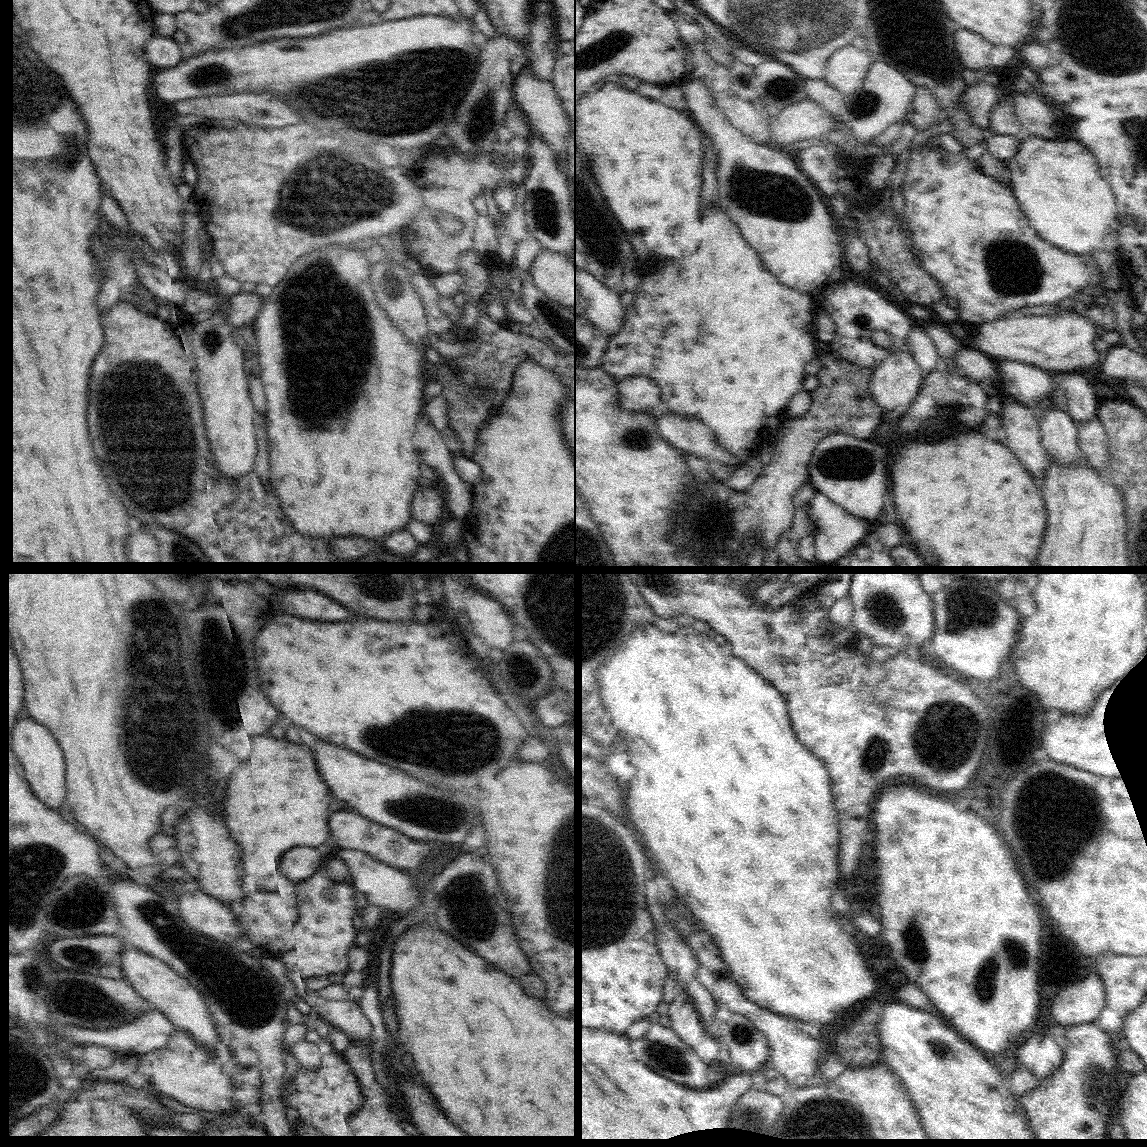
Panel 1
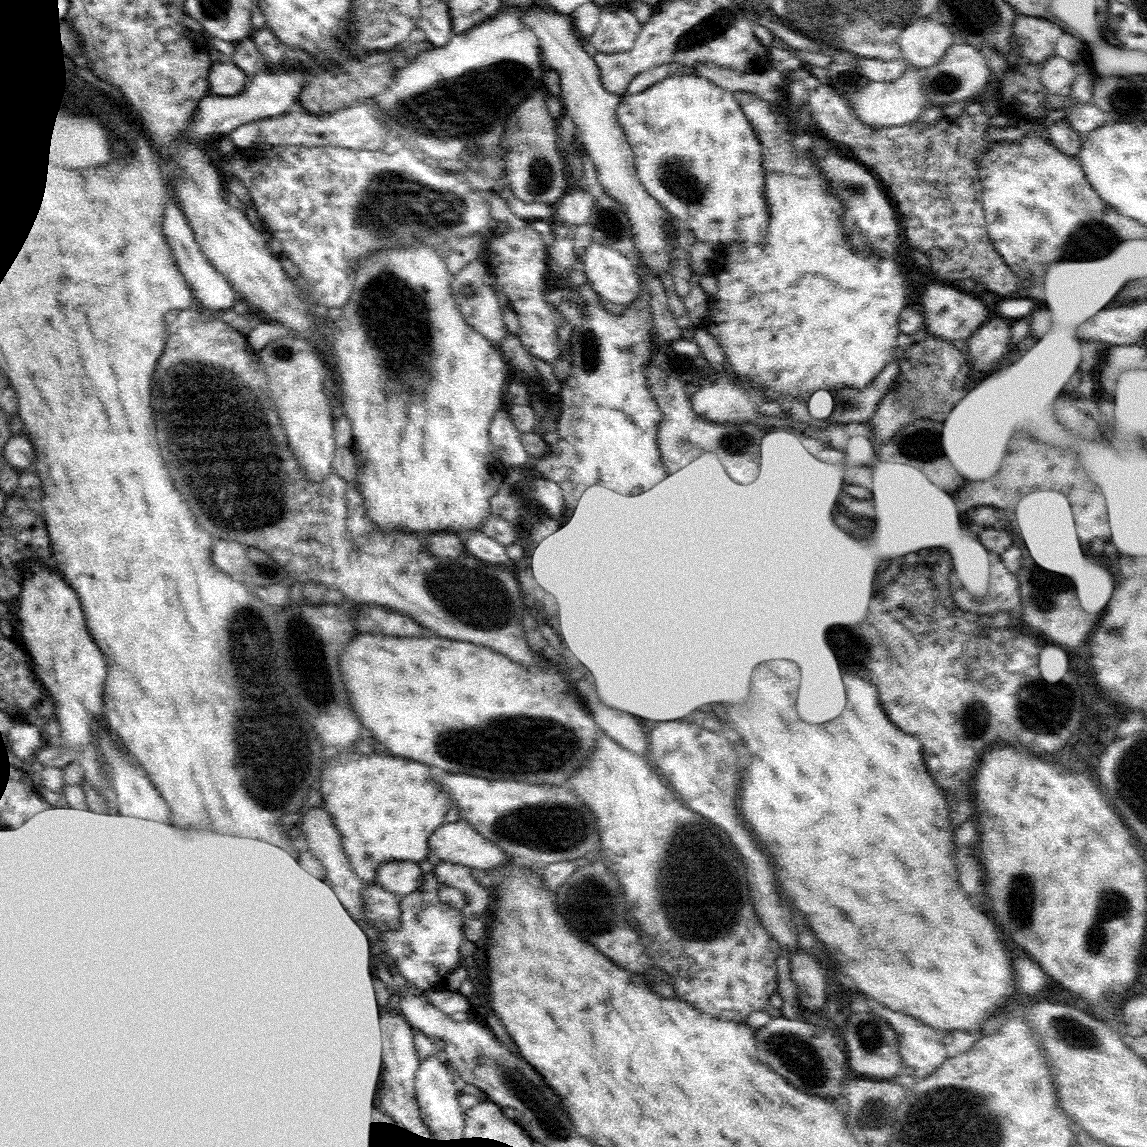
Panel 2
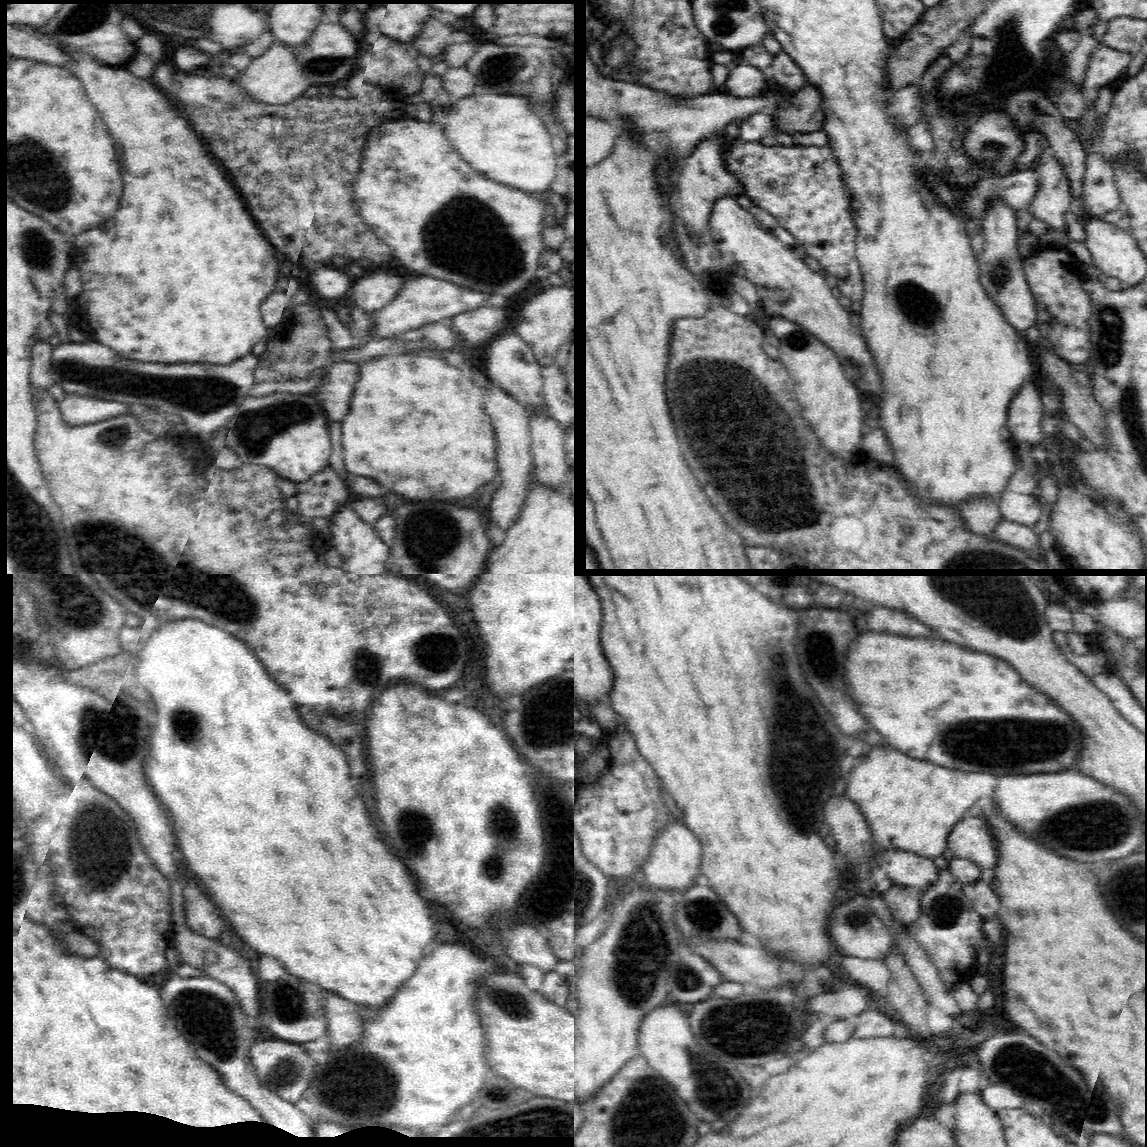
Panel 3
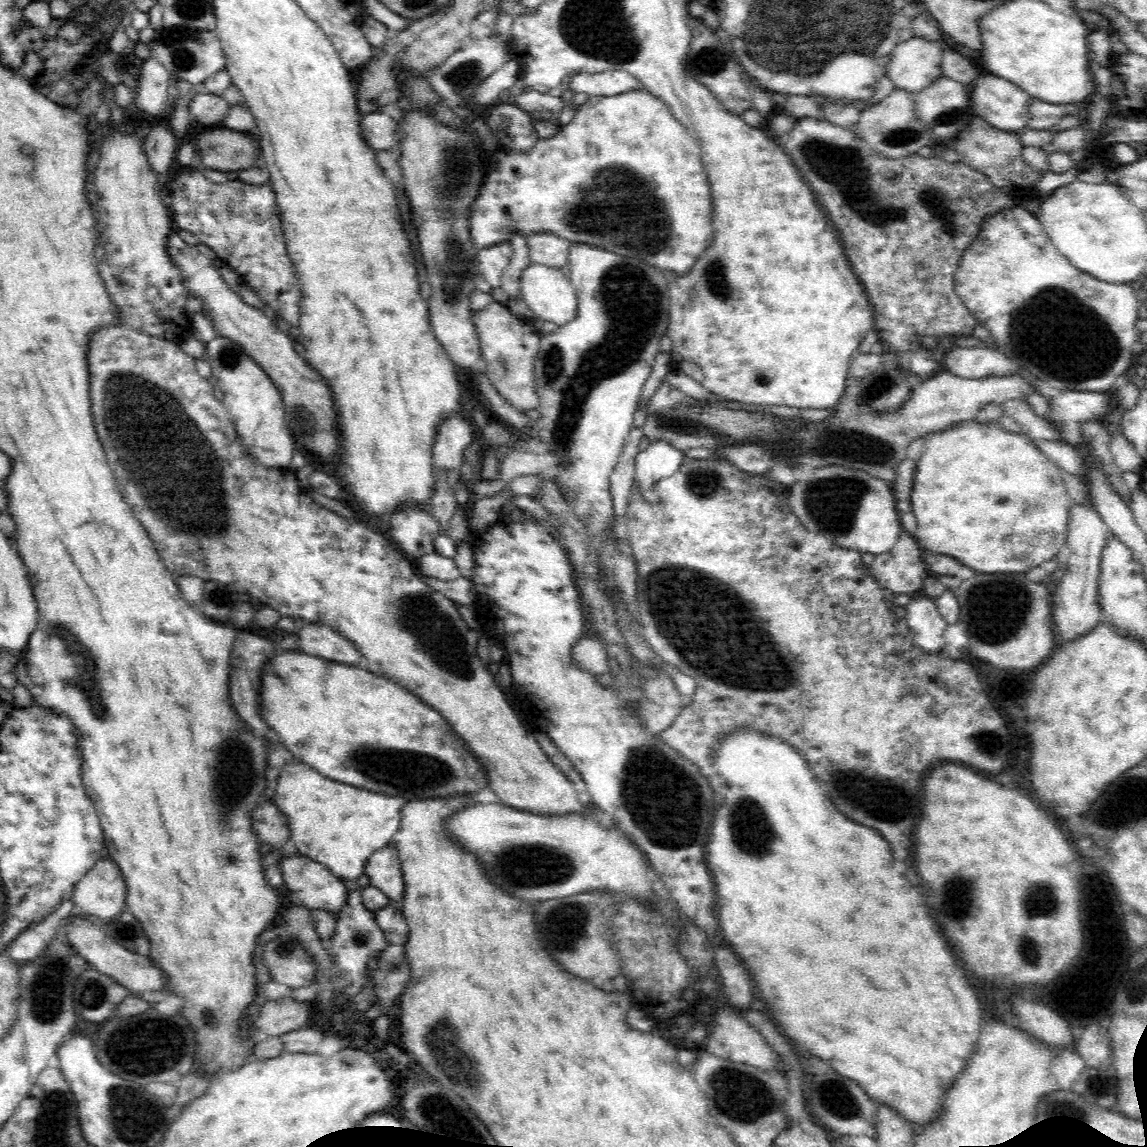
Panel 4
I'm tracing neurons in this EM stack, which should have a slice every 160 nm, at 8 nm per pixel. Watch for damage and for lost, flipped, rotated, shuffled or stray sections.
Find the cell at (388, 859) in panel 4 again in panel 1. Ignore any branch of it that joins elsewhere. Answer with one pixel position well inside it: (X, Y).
(389, 846)

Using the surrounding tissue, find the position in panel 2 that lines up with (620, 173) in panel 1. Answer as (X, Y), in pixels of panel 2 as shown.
(692, 178)

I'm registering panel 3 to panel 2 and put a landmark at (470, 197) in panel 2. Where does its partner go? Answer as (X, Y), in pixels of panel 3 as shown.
(985, 197)

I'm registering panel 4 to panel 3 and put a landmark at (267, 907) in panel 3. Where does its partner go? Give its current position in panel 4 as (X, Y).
(809, 998)

